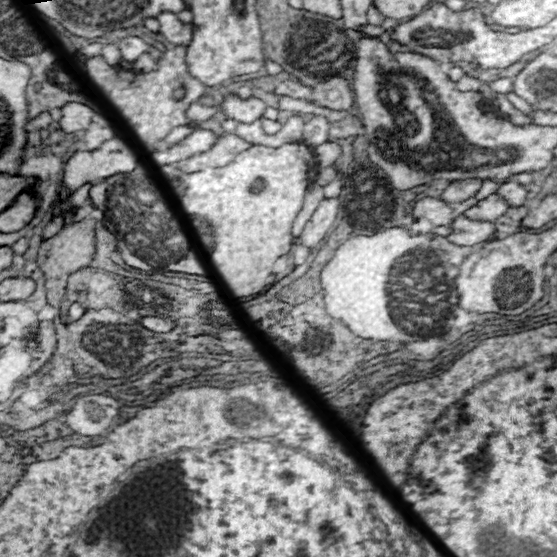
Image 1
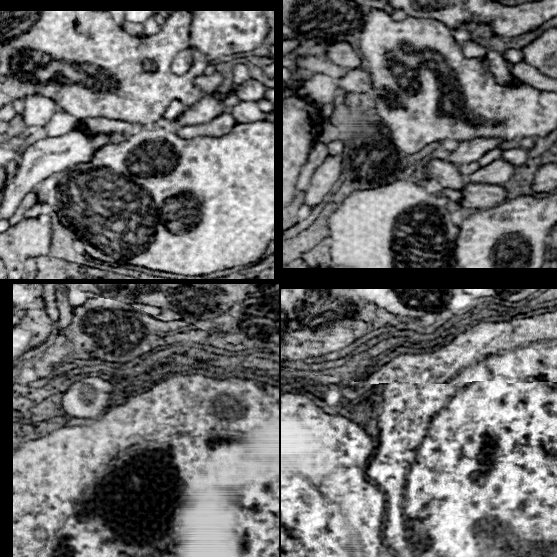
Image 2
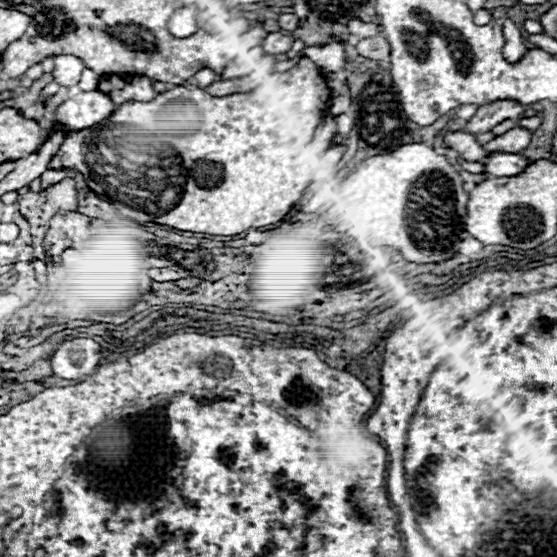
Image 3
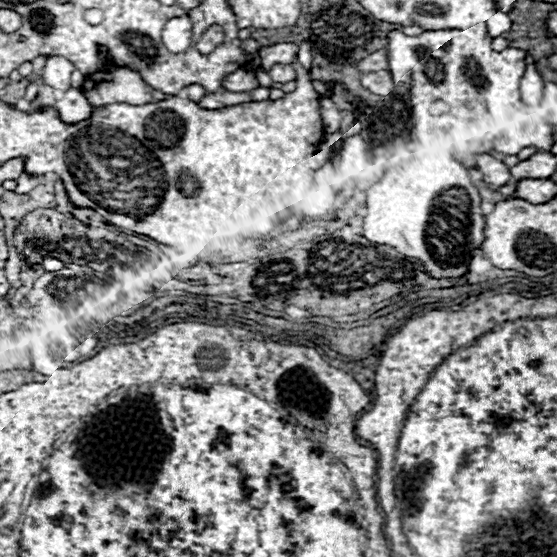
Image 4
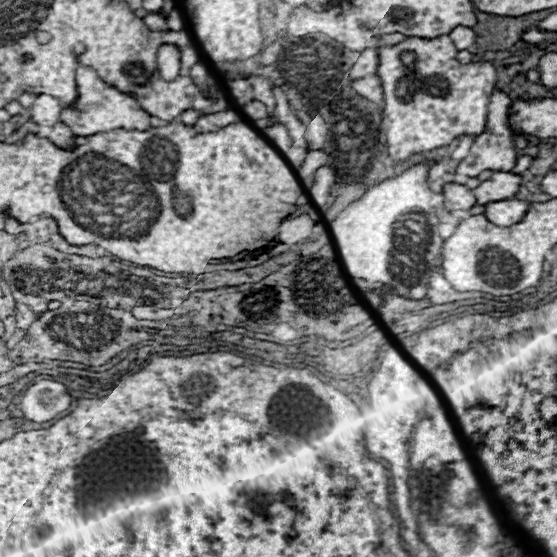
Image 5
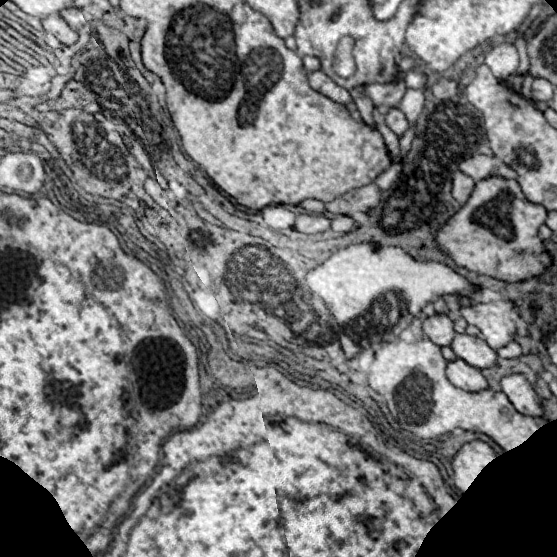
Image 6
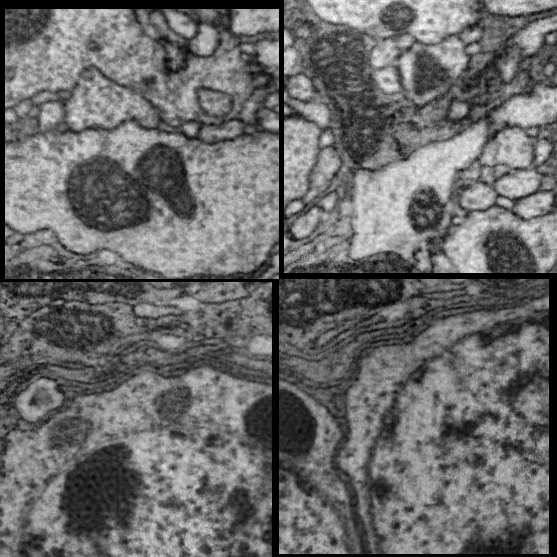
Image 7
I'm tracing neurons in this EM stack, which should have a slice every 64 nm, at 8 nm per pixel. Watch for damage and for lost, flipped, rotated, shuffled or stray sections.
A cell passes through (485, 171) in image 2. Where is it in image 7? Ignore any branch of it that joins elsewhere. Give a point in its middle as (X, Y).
(519, 184)

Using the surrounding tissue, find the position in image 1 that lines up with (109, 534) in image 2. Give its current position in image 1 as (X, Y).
(117, 552)

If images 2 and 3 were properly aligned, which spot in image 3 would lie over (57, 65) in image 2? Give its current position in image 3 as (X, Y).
(87, 24)

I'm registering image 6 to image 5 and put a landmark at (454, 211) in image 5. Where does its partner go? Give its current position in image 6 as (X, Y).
(427, 331)

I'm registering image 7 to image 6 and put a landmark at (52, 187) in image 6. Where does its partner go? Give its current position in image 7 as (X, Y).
(74, 385)

